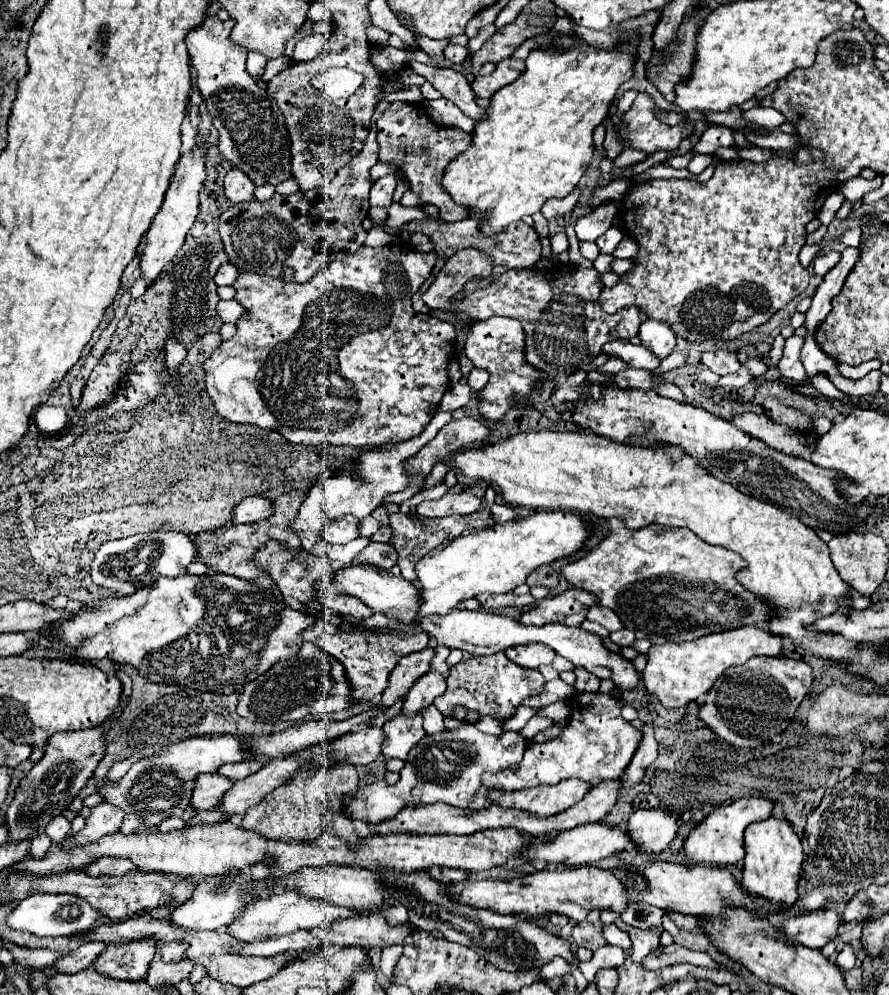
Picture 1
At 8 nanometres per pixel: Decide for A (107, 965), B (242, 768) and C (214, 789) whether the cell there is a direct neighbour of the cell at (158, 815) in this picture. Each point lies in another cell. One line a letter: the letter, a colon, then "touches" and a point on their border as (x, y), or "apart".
A: apart
B: touches (231, 762)
C: touches (196, 780)

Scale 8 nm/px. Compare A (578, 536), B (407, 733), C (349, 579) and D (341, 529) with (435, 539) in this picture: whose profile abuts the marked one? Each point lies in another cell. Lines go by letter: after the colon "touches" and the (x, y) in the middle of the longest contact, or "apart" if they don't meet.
A: touches (454, 538)
B: apart
C: touches (407, 580)
D: apart

